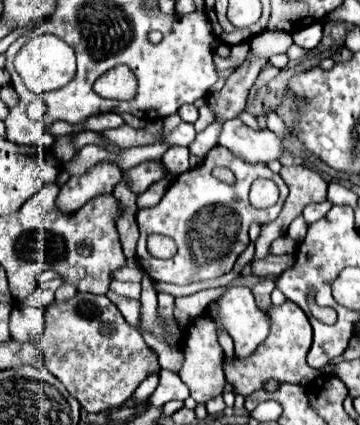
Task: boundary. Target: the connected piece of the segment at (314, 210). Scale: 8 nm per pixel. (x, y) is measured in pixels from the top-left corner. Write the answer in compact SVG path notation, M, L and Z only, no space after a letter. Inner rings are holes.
M331 202L309 204L309 206L303 210L303 216L305 216L305 224L307 224L307 226L311 226L311 224L315 224L317 220L321 220L321 218L327 214L327 210L329 210L331 206L333 206Z

